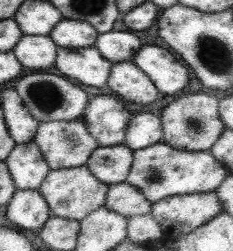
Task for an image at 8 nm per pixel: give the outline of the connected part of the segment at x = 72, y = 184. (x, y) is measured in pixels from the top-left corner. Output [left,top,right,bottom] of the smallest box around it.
[38,165,108,221]

